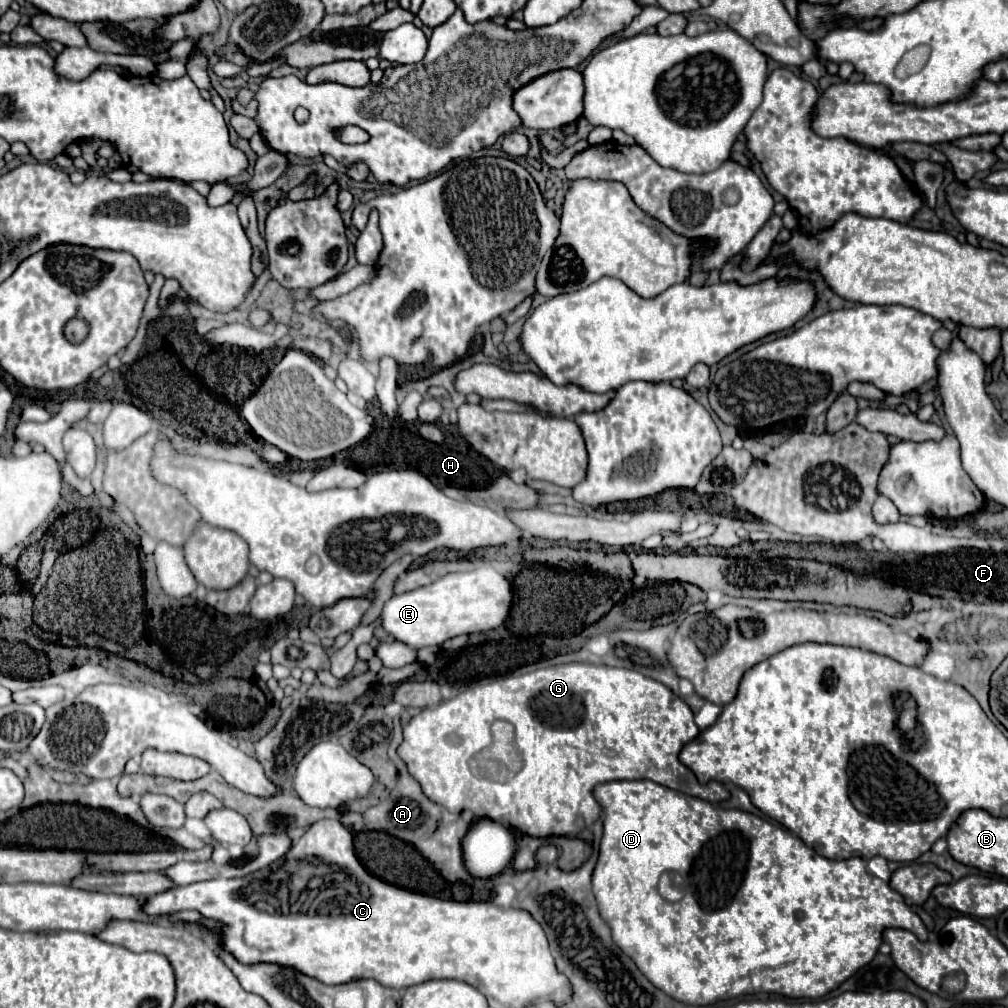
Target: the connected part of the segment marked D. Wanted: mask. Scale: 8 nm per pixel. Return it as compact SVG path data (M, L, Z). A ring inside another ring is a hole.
M613 780L603 782L593 788L593 796L603 810L603 838L599 846L597 866L593 870L593 894L601 912L601 918L609 924L613 932L613 942L641 968L647 980L663 990L665 994L673 996L679 1002L693 1004L693 1006L707 1006L721 998L731 998L737 994L757 994L757 992L773 992L783 994L789 998L821 998L827 992L835 990L841 982L853 976L861 966L869 964L877 954L881 944L881 932L885 928L905 928L913 932L919 940L927 940L927 928L921 918L909 910L903 896L895 892L887 882L879 880L877 876L867 872L867 862L863 858L849 858L849 860L829 860L813 852L809 846L803 844L793 832L783 830L777 824L769 824L767 820L743 812L743 810L723 810L713 806L707 800L687 796L683 792L665 788L653 780ZM663 872L679 872L687 882L685 896L679 902L667 902L657 892L657 882Z

